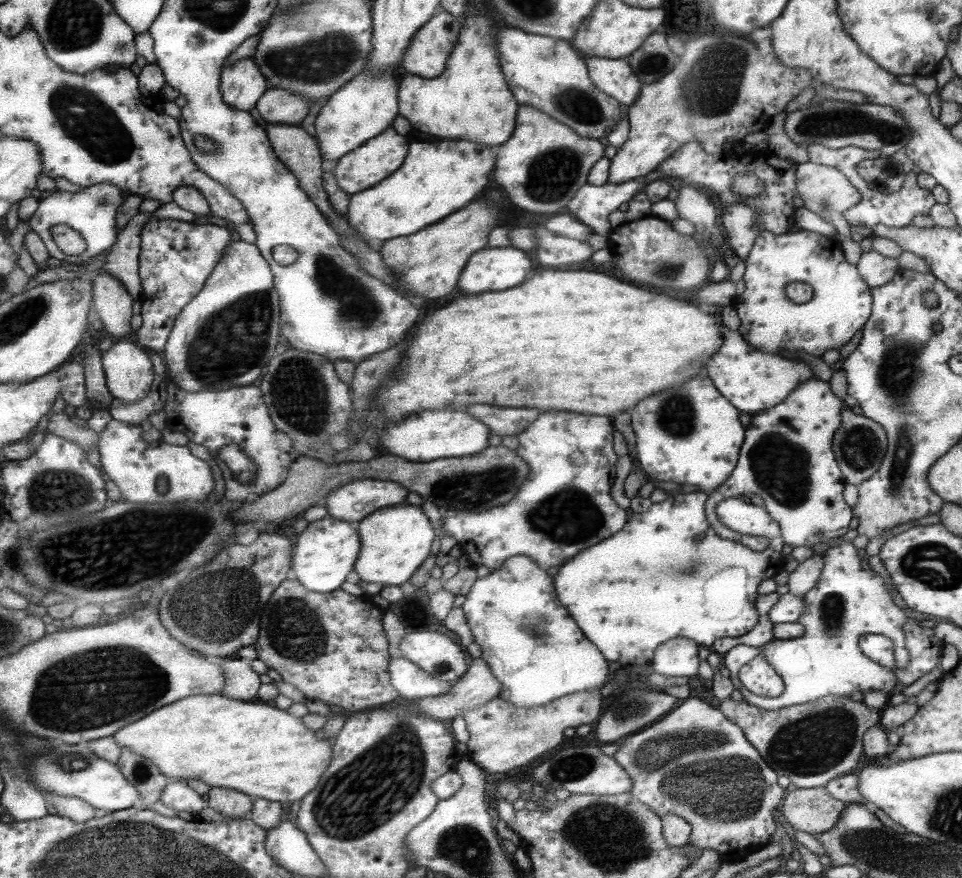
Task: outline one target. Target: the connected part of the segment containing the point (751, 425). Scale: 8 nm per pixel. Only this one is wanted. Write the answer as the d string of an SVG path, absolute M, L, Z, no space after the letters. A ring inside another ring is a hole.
M811 378L795 387L775 408L761 412L747 422L746 438L739 450L739 468L731 472L731 478L716 488L705 502L706 519L719 538L747 544L755 552L768 547L762 536L741 536L718 520L714 511L720 500L737 494L755 494L767 514L778 524L782 543L797 548L806 546L821 549L843 536L851 520L849 506L841 498L845 477L839 474L838 461L831 450L831 438L841 424L841 400L831 394L829 385ZM791 446L791 450L789 450Z

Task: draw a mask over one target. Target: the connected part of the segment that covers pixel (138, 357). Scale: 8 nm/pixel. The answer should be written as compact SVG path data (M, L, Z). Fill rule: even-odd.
M117 340L102 357L108 387L115 399L133 404L150 395L155 372L146 348L137 342Z

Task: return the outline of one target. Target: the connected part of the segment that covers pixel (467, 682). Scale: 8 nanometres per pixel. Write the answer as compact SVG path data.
M478 657L471 660L466 674L452 683L449 692L417 700L415 708L433 720L450 722L455 716L489 703L501 690L502 685L490 671L490 666Z

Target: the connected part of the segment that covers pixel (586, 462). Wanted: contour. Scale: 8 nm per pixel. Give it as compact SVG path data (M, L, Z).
M545 412L538 414L526 431L516 435L518 446L514 450L526 461L530 468L522 486L515 491L507 504L494 506L481 512L463 512L455 509L441 510L442 532L462 546L463 553L473 568L486 566L497 570L504 566L506 559L513 555L525 555L539 562L538 567L547 570L549 566L559 566L573 554L597 544L622 530L629 516L610 495L614 482L614 468L618 456L613 453L613 431L609 418L587 416L587 414L567 414L567 412Z

